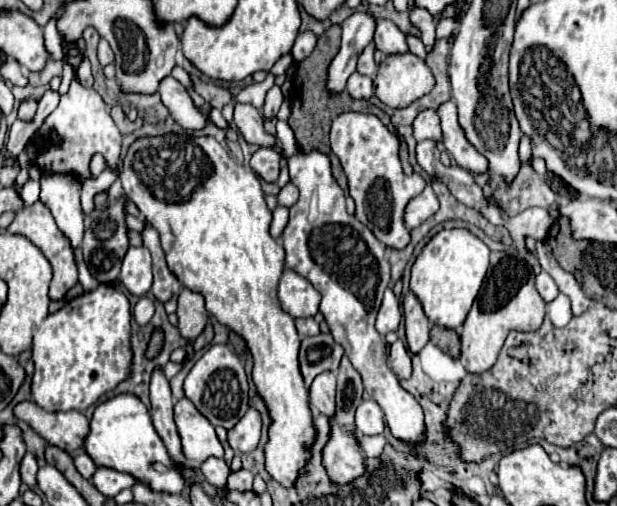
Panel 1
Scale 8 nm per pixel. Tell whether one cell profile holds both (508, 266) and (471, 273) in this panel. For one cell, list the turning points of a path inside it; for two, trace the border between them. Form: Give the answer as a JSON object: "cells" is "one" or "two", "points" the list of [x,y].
{"cells":"two","points":[[459,331],[484,285],[484,280],[490,267],[490,252]]}

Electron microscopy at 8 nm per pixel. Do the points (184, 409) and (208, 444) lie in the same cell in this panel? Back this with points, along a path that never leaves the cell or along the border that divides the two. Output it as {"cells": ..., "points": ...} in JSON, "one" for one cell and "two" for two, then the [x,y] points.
{"cells":"one","points":[[192,430]]}

